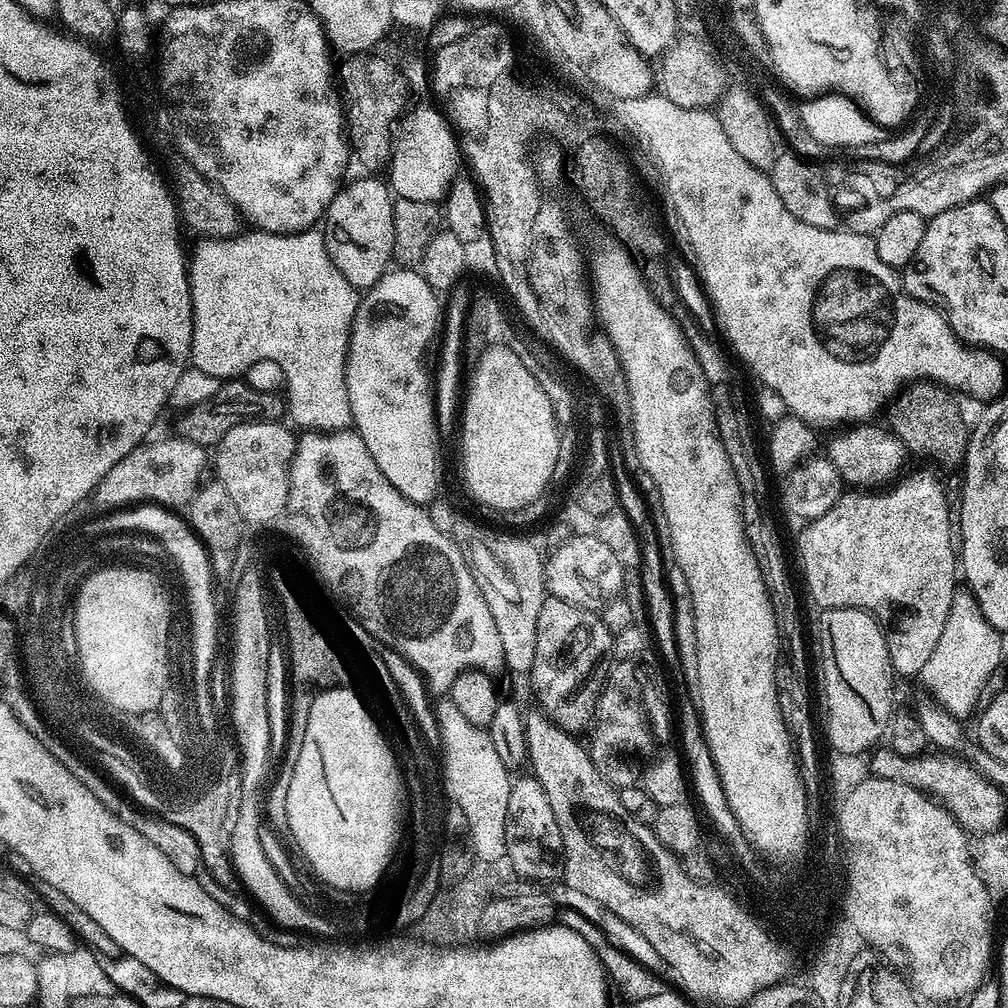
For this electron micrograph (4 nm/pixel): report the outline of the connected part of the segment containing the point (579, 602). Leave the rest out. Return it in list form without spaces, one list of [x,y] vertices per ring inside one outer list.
[[[594,539],[572,541],[568,548],[556,549],[556,555],[544,569],[546,588],[553,596],[576,604],[579,608],[602,610],[621,595],[626,569],[606,543]]]

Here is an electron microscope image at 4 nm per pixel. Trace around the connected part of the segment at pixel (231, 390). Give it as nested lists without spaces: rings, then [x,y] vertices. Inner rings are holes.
[[[233,378],[221,383],[220,389],[208,401],[194,405],[179,417],[181,418],[179,435],[208,450],[219,444],[220,439],[226,434],[226,430],[230,430],[234,426],[246,424],[257,418],[279,421],[283,417],[280,415],[285,415],[285,412],[286,400],[283,395],[256,390],[254,386],[248,384],[247,379]]]

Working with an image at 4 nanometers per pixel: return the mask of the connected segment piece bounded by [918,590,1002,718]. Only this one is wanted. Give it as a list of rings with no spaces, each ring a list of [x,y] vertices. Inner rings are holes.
[[[957,590],[950,602],[950,610],[952,613],[946,618],[946,626],[942,626],[938,646],[934,646],[934,654],[930,654],[930,659],[926,666],[922,666],[918,678],[951,716],[971,717],[981,703],[980,695],[983,694],[988,679],[995,674],[996,667],[1000,664],[1002,636],[987,624],[972,593],[967,590]]]

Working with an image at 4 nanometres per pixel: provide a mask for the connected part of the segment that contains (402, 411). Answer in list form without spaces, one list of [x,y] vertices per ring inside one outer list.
[[[403,266],[395,270],[385,272],[374,287],[360,296],[348,339],[346,386],[350,394],[352,424],[362,442],[366,442],[366,450],[370,450],[374,462],[378,462],[378,470],[390,478],[403,496],[415,504],[428,506],[437,499],[436,491],[440,488],[442,444],[436,428],[434,380],[424,365],[424,355],[428,352],[428,343],[437,339],[442,328],[442,300],[419,271]]]

